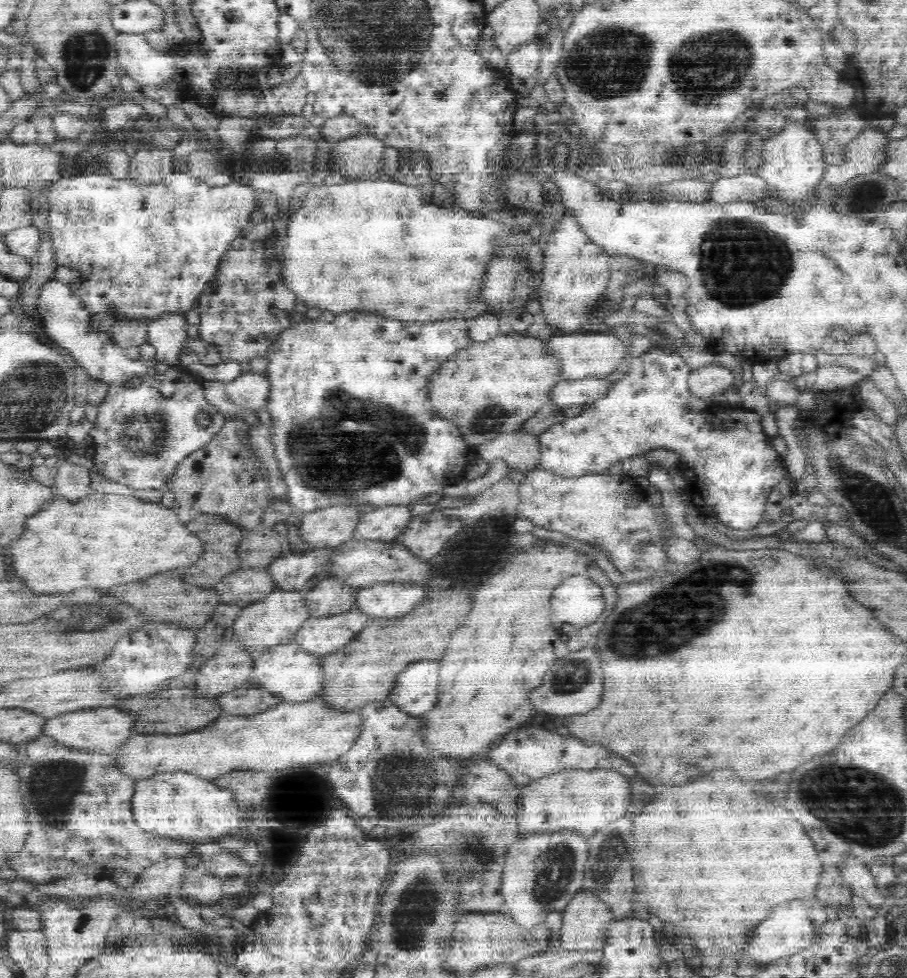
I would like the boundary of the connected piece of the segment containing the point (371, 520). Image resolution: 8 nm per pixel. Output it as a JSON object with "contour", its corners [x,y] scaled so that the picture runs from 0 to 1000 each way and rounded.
{"contour":[[[430,515],[413,518],[399,527],[389,546],[390,552],[439,552],[440,548],[448,544],[454,531],[453,516]]]}

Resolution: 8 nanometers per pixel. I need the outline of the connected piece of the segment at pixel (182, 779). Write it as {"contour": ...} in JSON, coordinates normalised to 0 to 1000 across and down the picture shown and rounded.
{"contour":[[[174,789],[153,797],[147,814],[147,832],[154,847],[181,856],[228,862],[241,860],[267,844],[269,827],[256,807],[214,789]]]}

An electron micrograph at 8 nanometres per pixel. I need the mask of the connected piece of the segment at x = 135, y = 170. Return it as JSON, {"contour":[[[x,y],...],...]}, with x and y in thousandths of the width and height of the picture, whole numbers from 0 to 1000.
{"contour":[[[155,150],[142,167],[142,183],[152,188],[174,188],[187,178],[187,153]]]}

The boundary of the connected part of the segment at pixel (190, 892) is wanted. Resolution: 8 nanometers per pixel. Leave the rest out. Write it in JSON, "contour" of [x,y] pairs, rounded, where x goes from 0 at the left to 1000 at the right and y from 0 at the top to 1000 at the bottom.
{"contour":[[[217,888],[209,892],[209,898],[205,900],[202,915],[211,916],[225,924],[238,926],[240,920],[247,918],[245,913],[247,900],[237,895],[223,894]]]}

